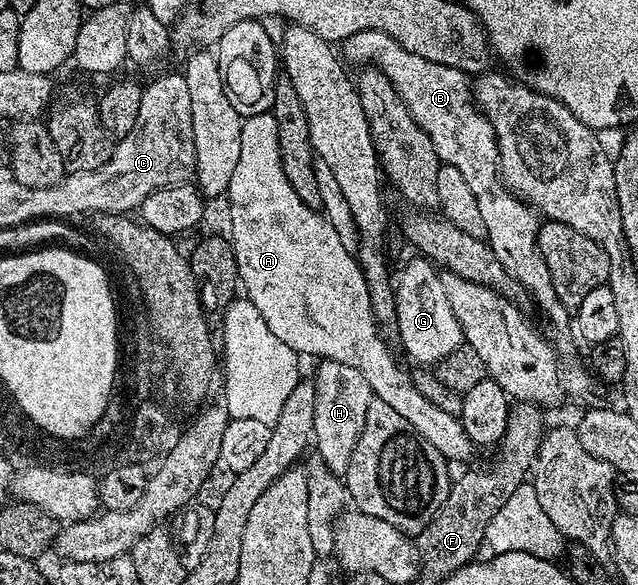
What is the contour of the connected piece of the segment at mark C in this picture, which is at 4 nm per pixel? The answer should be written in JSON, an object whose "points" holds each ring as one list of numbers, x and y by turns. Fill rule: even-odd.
{"points":[[182,73,176,75,162,75,159,79,148,82,142,88,140,97,140,117,136,117,136,125,132,133,117,140,114,144,112,157,100,169,95,171,76,171,67,174,57,187,42,189,38,195,38,207,46,203,46,211,66,211,70,217,89,213,103,213,106,215,121,215,141,208,142,202,149,194,185,183,195,174,196,145,192,131,192,100,188,93,188,84]]}

